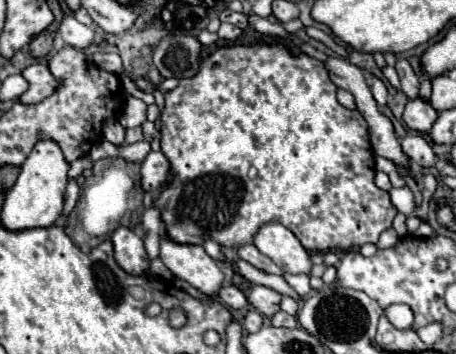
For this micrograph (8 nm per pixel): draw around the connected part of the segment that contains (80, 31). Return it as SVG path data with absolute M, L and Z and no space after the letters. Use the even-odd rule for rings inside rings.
M66 16L58 28L58 34L64 38L64 42L76 50L84 50L94 42L94 30L80 24L74 16Z

